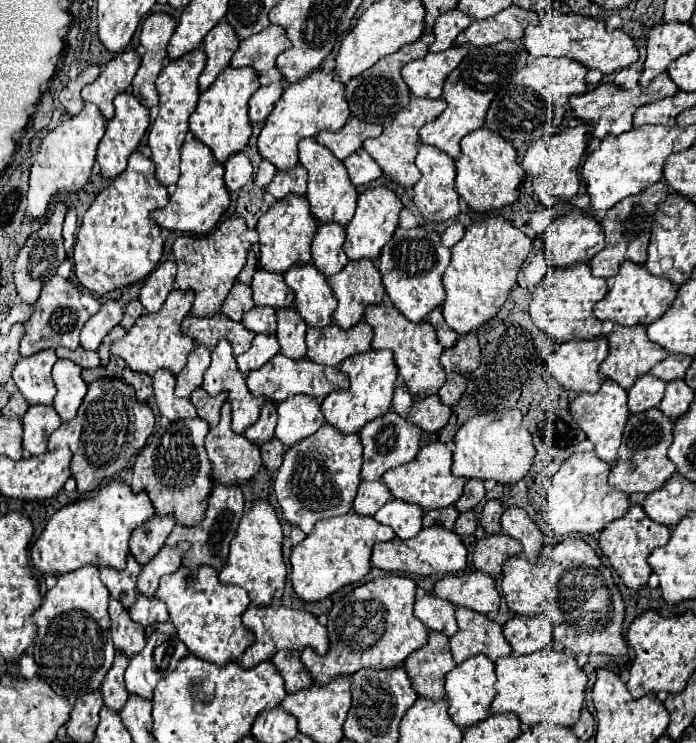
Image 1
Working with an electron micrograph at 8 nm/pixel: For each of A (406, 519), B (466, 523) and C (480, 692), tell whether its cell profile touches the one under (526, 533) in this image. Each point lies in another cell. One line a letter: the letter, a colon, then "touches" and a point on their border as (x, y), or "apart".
A: apart
B: apart
C: apart

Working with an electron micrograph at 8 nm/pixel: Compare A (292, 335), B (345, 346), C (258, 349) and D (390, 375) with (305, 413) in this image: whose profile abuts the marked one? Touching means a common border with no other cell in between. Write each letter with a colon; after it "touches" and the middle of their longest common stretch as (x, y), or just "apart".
A: apart
B: apart
C: apart
D: touches (322, 411)

